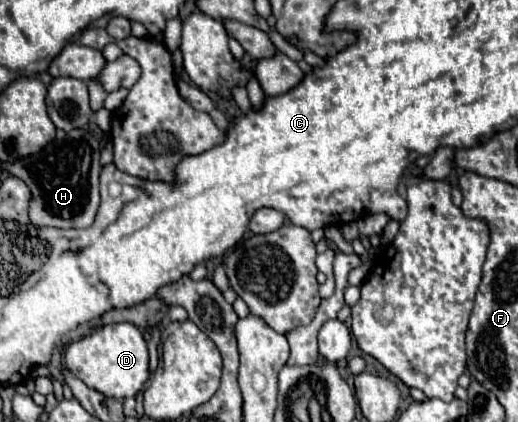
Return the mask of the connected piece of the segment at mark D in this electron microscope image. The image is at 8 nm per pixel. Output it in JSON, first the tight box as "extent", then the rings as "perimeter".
{"extent":[64,323,150,401],"perimeter":[[[132,323],[104,325],[92,335],[72,343],[64,353],[64,365],[88,387],[120,401],[142,391],[150,377],[148,347],[142,333]]]}

